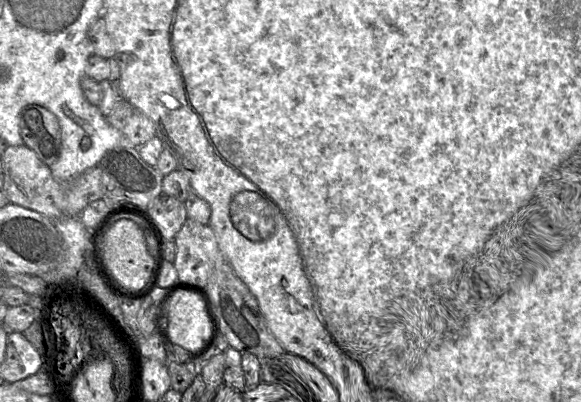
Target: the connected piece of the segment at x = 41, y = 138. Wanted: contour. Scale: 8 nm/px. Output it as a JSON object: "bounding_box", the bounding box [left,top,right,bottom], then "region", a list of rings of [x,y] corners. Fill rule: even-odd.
{"bounding_box":[19,104,62,167],"region":[[[29,104],[20,112],[19,127],[24,145],[50,167],[59,157],[62,145],[57,117],[42,106]]]}

